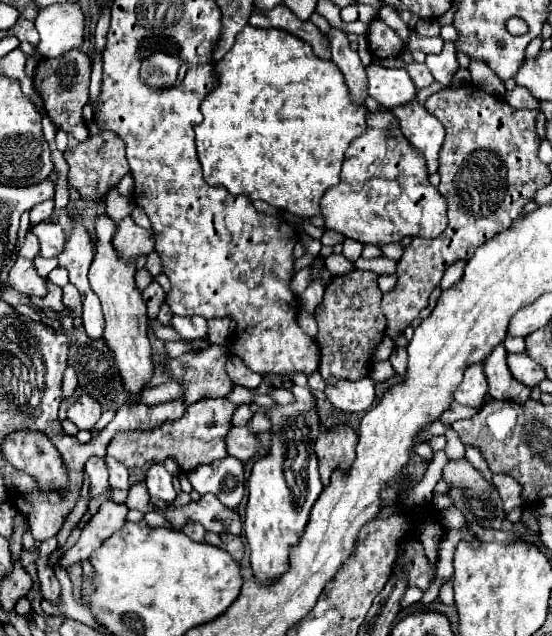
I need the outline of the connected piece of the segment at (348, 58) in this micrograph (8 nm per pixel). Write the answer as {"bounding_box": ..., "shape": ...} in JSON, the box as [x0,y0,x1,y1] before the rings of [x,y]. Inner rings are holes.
{"bounding_box":[328,27,366,103],"shape":[[[332,27],[328,31],[328,39],[330,39],[330,49],[332,49],[332,61],[342,71],[352,99],[358,101],[358,103],[364,103],[364,93],[366,93],[364,65],[362,65],[358,53],[350,49],[348,33],[344,29]]]}

